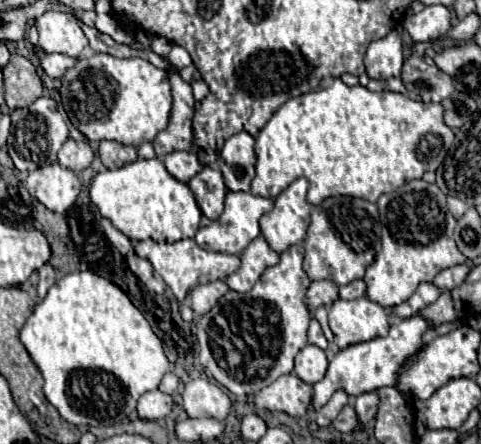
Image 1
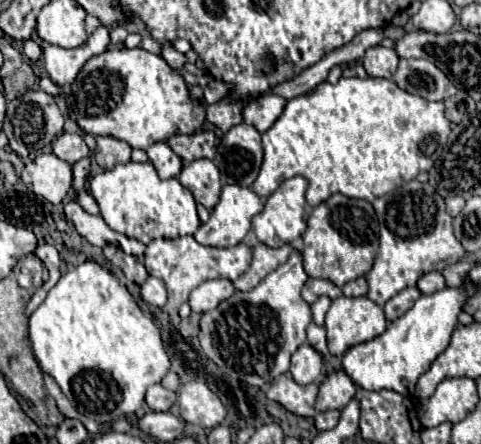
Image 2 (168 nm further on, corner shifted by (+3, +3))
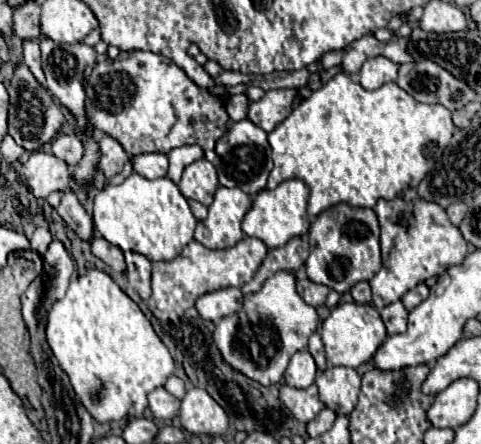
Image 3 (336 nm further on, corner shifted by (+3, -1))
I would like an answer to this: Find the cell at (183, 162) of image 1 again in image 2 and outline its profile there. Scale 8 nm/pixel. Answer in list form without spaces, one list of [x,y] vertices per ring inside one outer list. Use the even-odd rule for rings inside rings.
[[[156,142],[146,152],[148,152],[148,160],[154,164],[160,178],[176,178],[180,174],[182,160],[178,154],[172,152],[168,144]]]

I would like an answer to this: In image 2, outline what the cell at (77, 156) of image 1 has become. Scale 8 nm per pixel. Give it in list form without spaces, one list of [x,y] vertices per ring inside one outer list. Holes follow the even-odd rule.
[[[64,132],[56,138],[56,144],[52,142],[52,146],[54,146],[54,154],[68,164],[74,164],[74,162],[78,162],[90,154],[90,150],[88,150],[88,146],[80,134]]]

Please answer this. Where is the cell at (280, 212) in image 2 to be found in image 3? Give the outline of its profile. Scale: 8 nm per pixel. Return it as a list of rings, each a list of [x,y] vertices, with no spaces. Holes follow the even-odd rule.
[[[284,180],[274,190],[262,190],[252,200],[248,214],[242,220],[244,234],[252,238],[260,238],[268,248],[284,246],[292,236],[304,236],[310,228],[310,220],[306,214],[308,204],[308,186],[302,180]]]

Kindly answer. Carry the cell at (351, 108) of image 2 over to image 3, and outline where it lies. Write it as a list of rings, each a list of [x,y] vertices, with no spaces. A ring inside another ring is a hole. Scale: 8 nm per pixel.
[[[346,72],[332,76],[322,88],[314,90],[310,98],[302,100],[284,122],[270,134],[274,168],[268,178],[268,188],[280,182],[298,178],[309,188],[308,214],[316,218],[320,212],[334,204],[350,204],[360,208],[374,208],[380,198],[392,200],[406,188],[416,188],[418,182],[434,168],[454,132],[452,112],[440,104],[420,104],[396,82],[388,82],[378,90],[364,90]]]

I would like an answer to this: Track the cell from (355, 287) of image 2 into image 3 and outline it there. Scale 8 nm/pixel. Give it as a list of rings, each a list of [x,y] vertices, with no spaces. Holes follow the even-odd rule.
[[[358,282],[352,290],[350,290],[352,298],[358,302],[358,304],[368,304],[372,302],[372,290],[370,290],[370,284],[368,282]]]

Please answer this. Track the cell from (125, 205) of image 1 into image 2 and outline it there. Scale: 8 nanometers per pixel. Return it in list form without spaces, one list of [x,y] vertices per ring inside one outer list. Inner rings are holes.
[[[150,162],[118,164],[112,170],[104,170],[104,172],[96,174],[94,178],[90,178],[90,194],[96,198],[100,212],[102,212],[102,218],[112,230],[116,230],[128,238],[136,238],[144,244],[148,244],[152,238],[176,238],[193,235],[200,226],[194,196],[176,178],[162,180]]]

